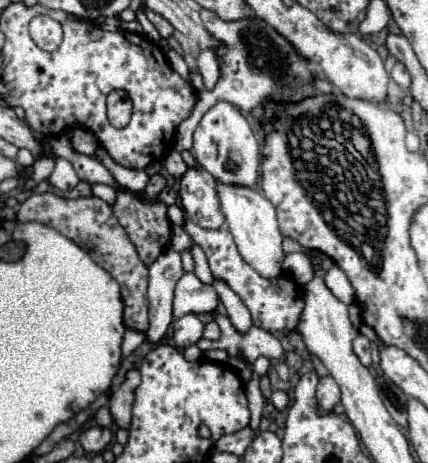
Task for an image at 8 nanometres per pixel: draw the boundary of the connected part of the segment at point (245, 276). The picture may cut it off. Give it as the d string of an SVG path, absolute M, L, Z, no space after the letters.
M185 220L185 232L207 254L213 276L217 280L223 280L237 296L241 296L241 302L249 308L249 312L253 316L253 324L257 328L263 328L267 332L285 332L285 334L297 330L297 320L301 318L305 302L301 300L299 286L293 282L291 276L287 276L287 272L277 278L263 278L241 258L241 254L237 252L237 246L233 242L233 236L227 228L205 230L197 224L193 224L191 220Z

